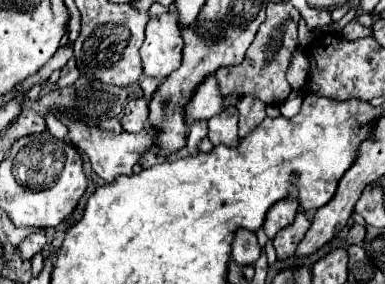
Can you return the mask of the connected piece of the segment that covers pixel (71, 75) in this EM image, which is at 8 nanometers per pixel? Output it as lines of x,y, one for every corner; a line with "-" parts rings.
68,61
66,67
60,71
58,87
68,87
68,85
72,85
78,77
80,77
80,71
78,71
78,67
76,67
76,61

